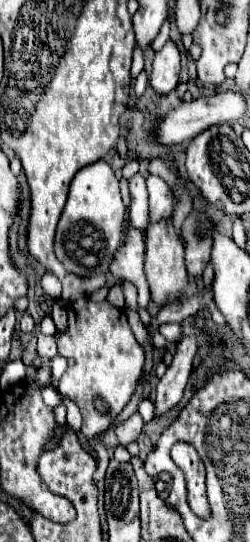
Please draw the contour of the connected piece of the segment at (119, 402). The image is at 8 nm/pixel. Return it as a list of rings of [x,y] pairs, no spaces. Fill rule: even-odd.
[[[89,298],[77,300],[67,310],[67,328],[55,332],[57,352],[67,358],[69,366],[59,382],[59,392],[73,400],[83,416],[81,432],[87,438],[103,434],[111,420],[129,404],[137,380],[145,364],[145,352],[135,340],[127,314],[121,308],[111,306],[107,300],[91,302]]]

